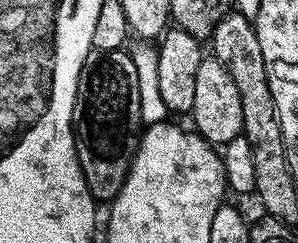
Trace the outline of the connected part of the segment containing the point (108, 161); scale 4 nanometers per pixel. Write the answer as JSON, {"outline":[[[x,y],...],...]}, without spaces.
{"outline":[[[93,50],[89,52],[78,78],[72,122],[76,138],[76,157],[82,166],[86,186],[95,200],[110,202],[120,193],[126,182],[142,135],[140,107],[138,106],[138,74],[134,71],[134,62],[127,51],[97,52]]]}

